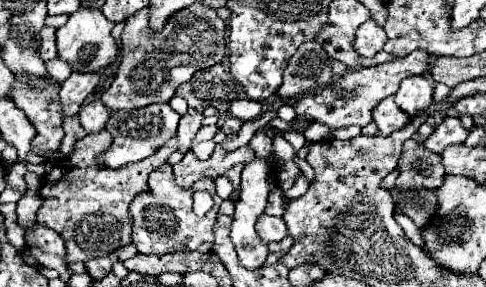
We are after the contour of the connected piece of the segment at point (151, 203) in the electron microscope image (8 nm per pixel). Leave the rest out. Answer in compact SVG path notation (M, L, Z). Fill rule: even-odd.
M164 163L160 169L150 173L148 181L150 189L146 193L140 193L130 203L130 215L134 219L132 225L132 243L136 245L138 253L165 255L176 251L198 251L208 253L214 243L214 221L220 209L222 199L214 195L214 209L210 209L204 217L196 217L192 213L193 193L197 190L214 189L214 179L204 177L194 183L192 189L180 189L174 181L173 167L170 163Z

